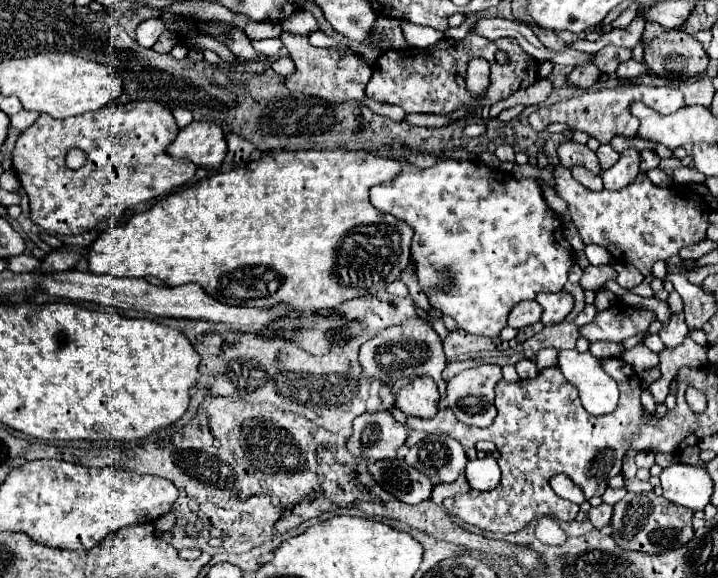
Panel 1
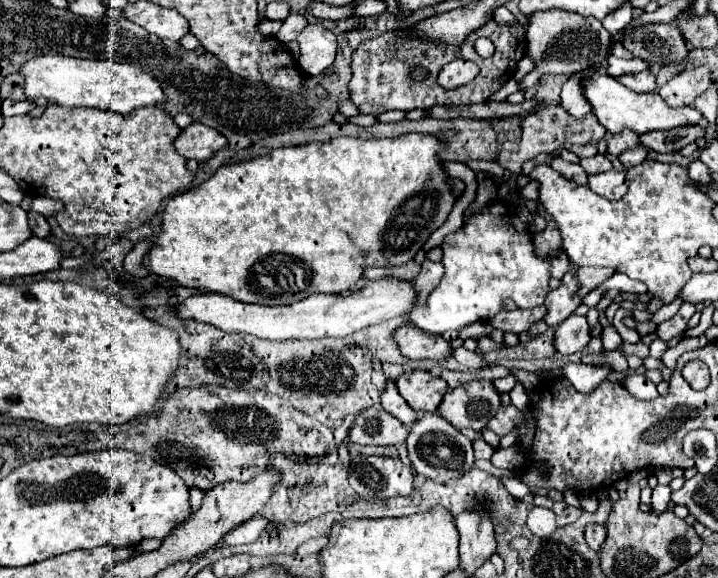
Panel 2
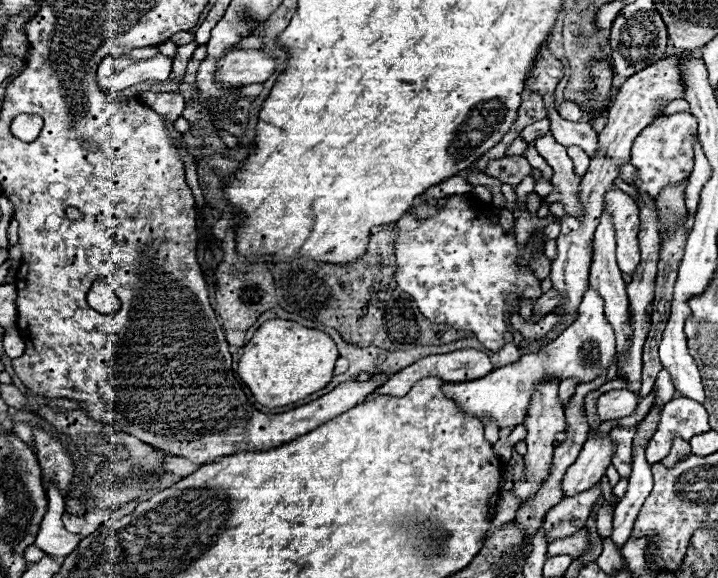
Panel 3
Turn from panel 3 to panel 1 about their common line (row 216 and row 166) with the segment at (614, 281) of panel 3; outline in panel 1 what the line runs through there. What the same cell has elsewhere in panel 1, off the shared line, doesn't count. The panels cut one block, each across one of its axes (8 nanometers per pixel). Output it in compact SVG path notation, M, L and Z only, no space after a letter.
M600 144L600 148L596 150L596 154L598 154L598 160L600 160L600 168L602 168L602 170L608 170L608 168L614 166L614 164L618 162L618 158L620 158L620 154L614 152L610 144Z

